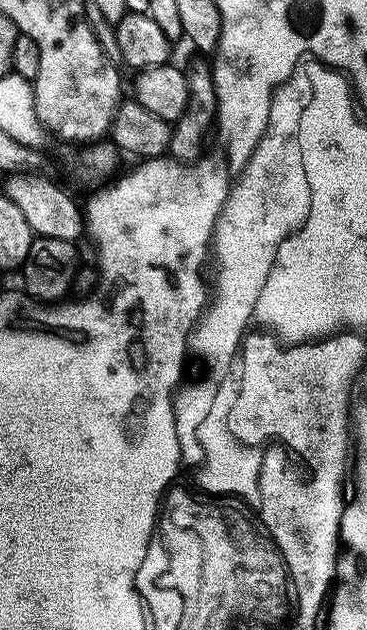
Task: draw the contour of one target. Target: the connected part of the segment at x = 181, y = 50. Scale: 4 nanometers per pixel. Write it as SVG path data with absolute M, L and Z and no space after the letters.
M185 36L180 41L173 43L169 65L174 66L184 76L190 95L186 110L178 117L177 122L173 123L170 131L168 154L175 162L193 164L203 157L202 145L206 142L206 133L212 130L216 122L218 97L214 87L214 71L207 55L198 50L196 44L192 44L192 40Z

